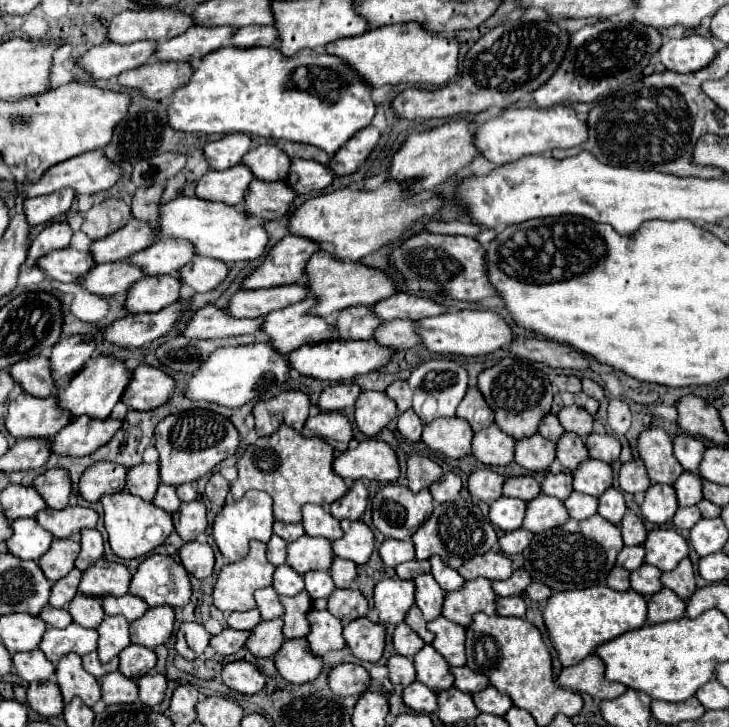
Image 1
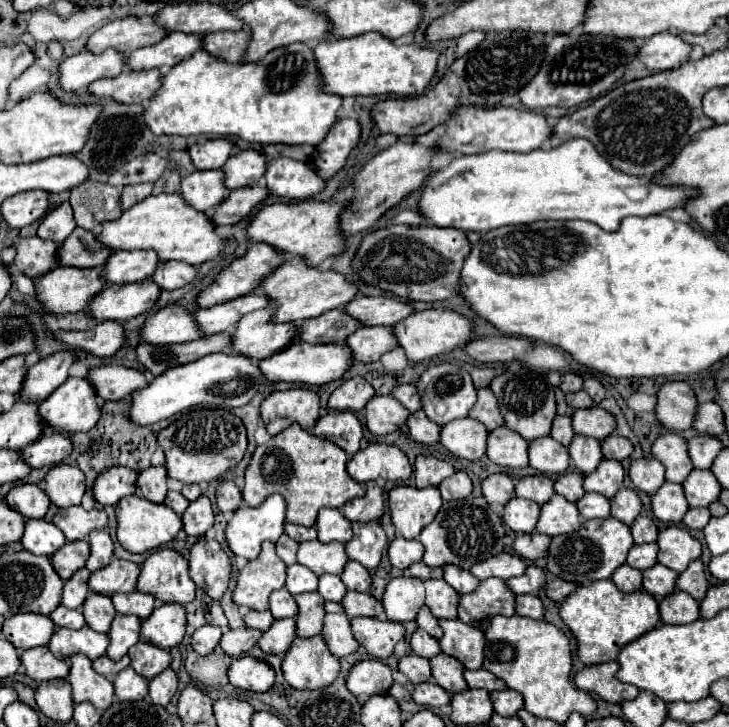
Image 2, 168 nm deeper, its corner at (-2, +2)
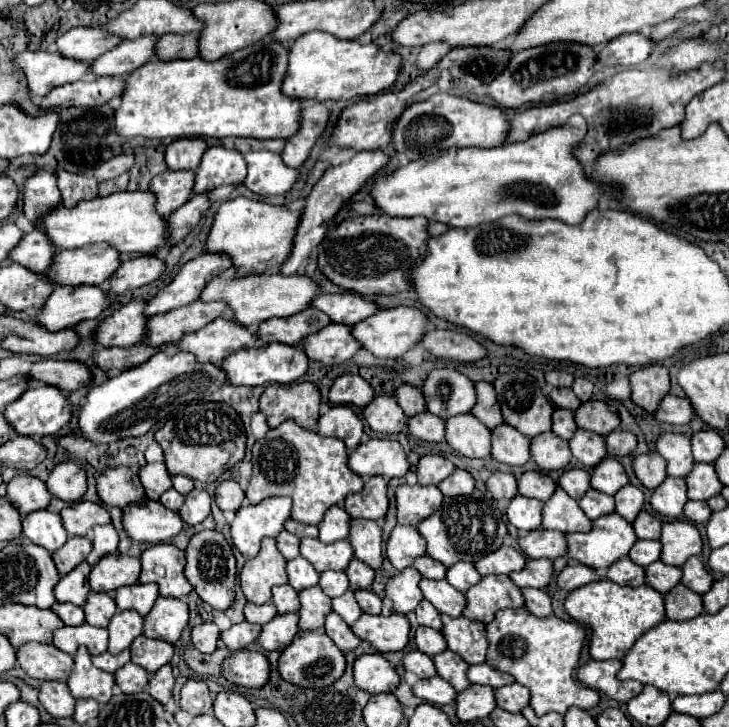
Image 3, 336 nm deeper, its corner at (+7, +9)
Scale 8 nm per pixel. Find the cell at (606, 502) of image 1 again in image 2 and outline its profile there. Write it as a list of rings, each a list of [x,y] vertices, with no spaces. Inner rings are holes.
[[[621,488],[613,498],[611,498],[611,516],[617,518],[623,524],[631,524],[637,514],[641,512],[641,500],[635,490]]]

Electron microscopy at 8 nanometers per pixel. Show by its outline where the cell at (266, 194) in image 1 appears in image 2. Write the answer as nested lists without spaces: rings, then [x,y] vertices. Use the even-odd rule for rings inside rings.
[[[237,188],[231,192],[229,198],[221,202],[221,206],[211,214],[213,224],[217,226],[231,226],[251,214],[251,210],[261,204],[269,196],[267,188]]]

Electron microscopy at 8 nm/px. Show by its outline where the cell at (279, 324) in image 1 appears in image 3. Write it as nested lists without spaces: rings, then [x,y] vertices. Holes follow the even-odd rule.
[[[218,317],[206,327],[184,335],[176,343],[176,349],[192,353],[198,363],[220,365],[224,357],[244,347],[254,347],[256,343],[258,341],[252,337],[252,329],[240,329],[240,325],[232,325],[232,321]]]

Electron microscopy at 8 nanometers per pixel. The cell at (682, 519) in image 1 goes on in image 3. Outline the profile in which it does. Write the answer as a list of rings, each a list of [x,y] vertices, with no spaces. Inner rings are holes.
[[[688,501],[684,507],[684,515],[692,521],[692,523],[706,523],[712,515],[712,509],[708,507],[706,501]]]

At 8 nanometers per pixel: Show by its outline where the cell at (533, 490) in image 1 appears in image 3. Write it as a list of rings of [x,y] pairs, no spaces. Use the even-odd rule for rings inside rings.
[[[526,471],[518,479],[518,493],[538,501],[548,501],[554,495],[556,487],[558,485],[554,483],[554,479],[542,471]]]

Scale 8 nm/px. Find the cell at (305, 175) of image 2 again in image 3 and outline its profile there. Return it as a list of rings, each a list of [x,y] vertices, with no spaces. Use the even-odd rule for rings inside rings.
[[[246,153],[244,155],[246,159],[246,165],[248,165],[248,175],[244,179],[244,185],[252,191],[252,193],[260,193],[264,197],[270,197],[270,195],[284,195],[296,181],[298,177],[298,171],[296,169],[288,169],[282,161],[280,161],[280,155],[276,153]]]

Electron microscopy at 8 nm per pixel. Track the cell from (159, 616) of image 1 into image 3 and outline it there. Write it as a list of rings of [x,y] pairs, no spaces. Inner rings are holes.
[[[158,597],[152,611],[144,617],[144,635],[176,643],[188,625],[188,605],[184,599]]]

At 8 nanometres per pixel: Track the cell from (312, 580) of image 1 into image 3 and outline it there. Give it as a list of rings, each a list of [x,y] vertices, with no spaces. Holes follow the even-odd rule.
[[[324,571],[320,575],[320,587],[330,597],[340,597],[348,591],[350,581],[344,571]]]

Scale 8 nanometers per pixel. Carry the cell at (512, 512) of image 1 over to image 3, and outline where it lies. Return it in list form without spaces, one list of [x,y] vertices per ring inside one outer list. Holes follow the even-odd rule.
[[[516,495],[510,501],[506,515],[508,515],[508,521],[520,531],[534,531],[534,529],[540,529],[542,525],[542,507],[544,503],[538,499]]]

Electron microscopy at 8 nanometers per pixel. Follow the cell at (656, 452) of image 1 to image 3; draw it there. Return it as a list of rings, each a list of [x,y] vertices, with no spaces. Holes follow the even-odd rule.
[[[664,433],[656,441],[658,453],[668,461],[668,475],[686,477],[694,467],[690,437],[680,433]]]

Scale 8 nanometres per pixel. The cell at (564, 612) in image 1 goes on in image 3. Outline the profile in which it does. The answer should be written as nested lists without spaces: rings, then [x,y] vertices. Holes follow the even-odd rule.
[[[610,579],[588,583],[570,591],[564,605],[574,621],[578,621],[580,625],[590,625],[592,659],[624,659],[640,635],[666,619],[662,593],[648,585],[622,587]]]

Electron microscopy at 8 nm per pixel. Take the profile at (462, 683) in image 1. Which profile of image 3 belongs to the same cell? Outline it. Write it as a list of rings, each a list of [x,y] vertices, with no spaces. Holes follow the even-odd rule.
[[[488,663],[472,665],[472,667],[468,669],[468,679],[470,679],[472,683],[490,685],[490,687],[494,687],[494,689],[514,683],[514,677],[512,677],[512,675],[508,675],[508,673],[504,673],[504,671],[498,671],[498,669],[494,669],[494,667],[490,667]]]

